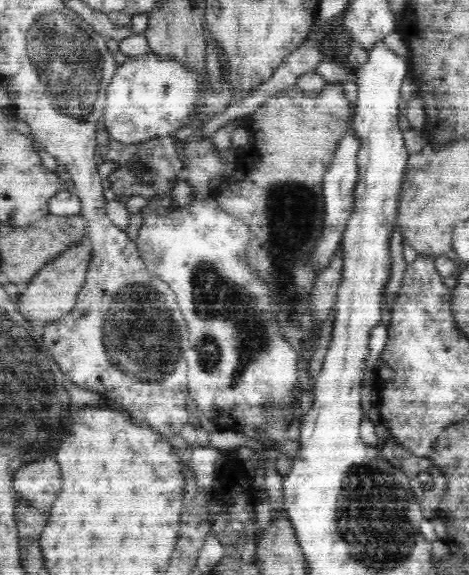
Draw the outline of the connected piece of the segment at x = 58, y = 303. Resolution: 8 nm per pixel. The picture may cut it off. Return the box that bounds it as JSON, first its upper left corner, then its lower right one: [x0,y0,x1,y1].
[17,245,92,324]

